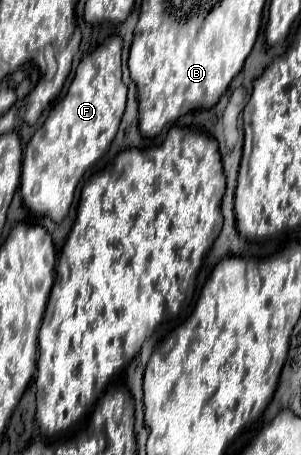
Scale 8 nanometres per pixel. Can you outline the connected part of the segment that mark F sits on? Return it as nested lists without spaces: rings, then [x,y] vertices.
[[[111,35],[91,51],[79,65],[63,101],[51,109],[43,127],[31,137],[21,171],[21,197],[29,211],[61,223],[73,203],[79,179],[113,141],[127,103],[127,87],[121,81],[121,49],[123,39]]]

